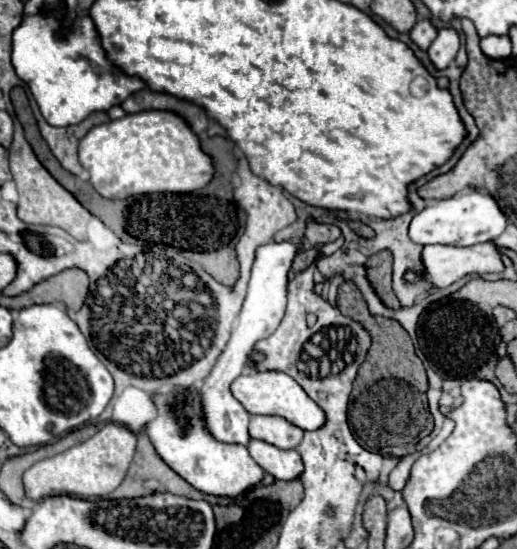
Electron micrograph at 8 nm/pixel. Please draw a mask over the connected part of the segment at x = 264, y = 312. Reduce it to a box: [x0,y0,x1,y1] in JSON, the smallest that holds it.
[200,239,300,445]

